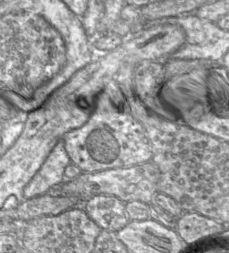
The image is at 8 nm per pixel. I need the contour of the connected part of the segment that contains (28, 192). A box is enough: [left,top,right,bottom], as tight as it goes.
[23,139,71,200]

